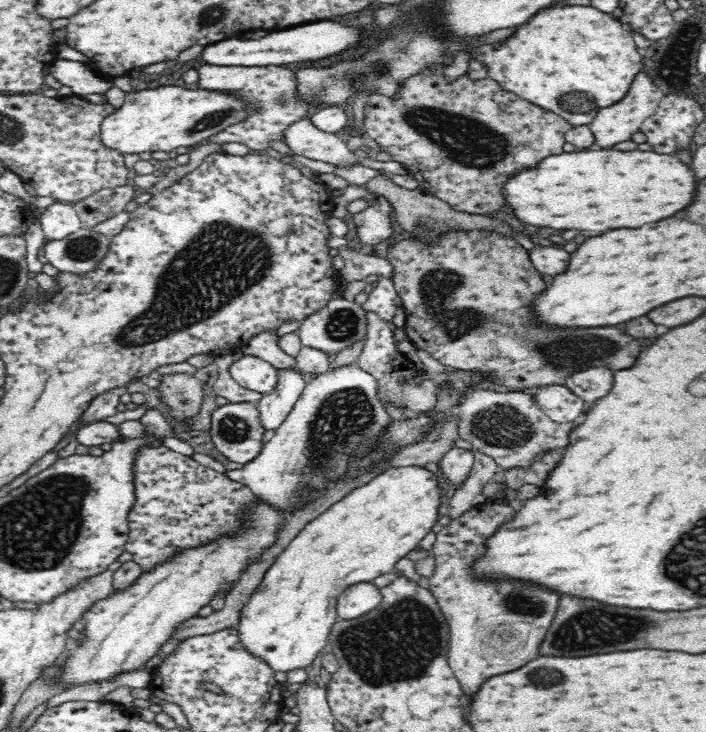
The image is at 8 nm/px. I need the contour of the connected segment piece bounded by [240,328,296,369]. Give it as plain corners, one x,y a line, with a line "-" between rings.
267,329
256,336
252,336
245,345
240,346
243,354
259,356
262,360
273,364
277,369
295,366
295,357
288,356
279,347
277,329

